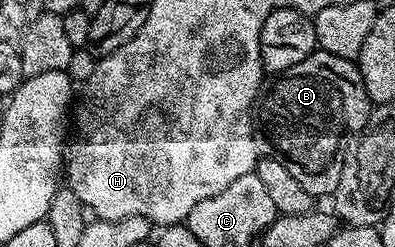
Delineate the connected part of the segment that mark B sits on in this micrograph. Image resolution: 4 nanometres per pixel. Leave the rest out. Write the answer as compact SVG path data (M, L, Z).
M317 49L310 56L306 56L302 64L294 64L294 68L279 71L273 78L276 79L267 83L254 107L259 129L260 126L264 129L264 134L272 145L271 153L284 161L286 168L290 168L290 173L302 183L306 192L314 196L335 195L348 145L356 141L374 109L374 103L368 99L368 93L362 84L360 67L353 59L339 58Z

